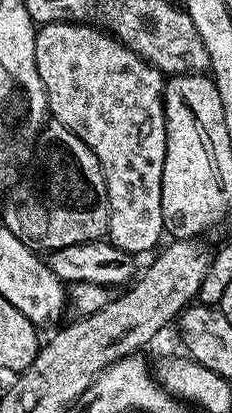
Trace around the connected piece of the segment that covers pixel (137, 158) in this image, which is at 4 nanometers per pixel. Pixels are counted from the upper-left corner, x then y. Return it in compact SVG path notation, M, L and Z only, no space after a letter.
M81 22L40 25L35 35L35 55L50 117L80 138L95 153L103 169L111 209L106 237L111 245L132 256L154 251L160 245L159 237L165 234L161 216L161 176L167 151L167 117L163 107L165 75L111 34Z

